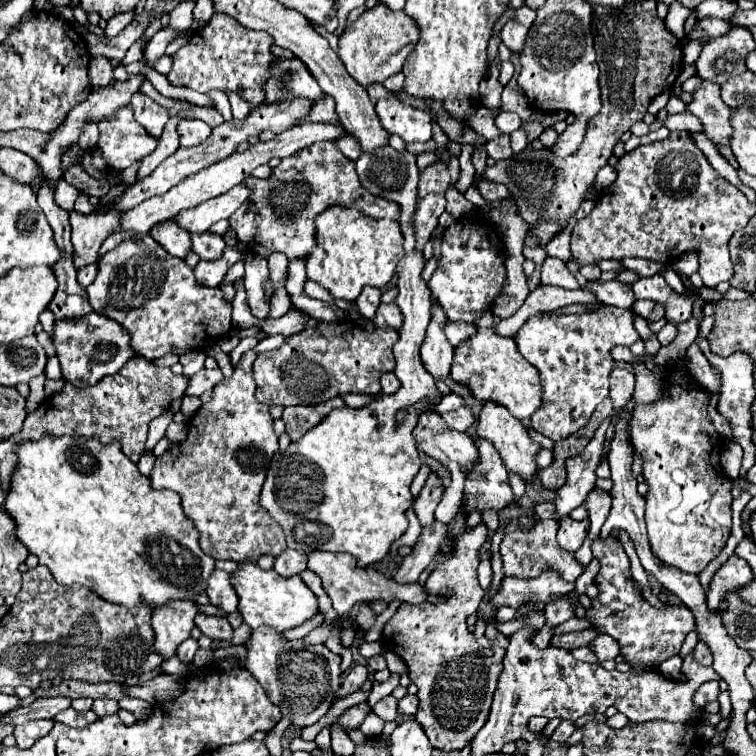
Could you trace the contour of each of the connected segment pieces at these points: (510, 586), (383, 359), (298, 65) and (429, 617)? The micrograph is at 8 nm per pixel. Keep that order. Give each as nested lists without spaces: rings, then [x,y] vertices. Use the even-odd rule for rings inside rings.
[[[548,570],[548,574],[540,574],[540,578],[532,578],[532,580],[504,578],[498,594],[490,602],[494,608],[502,608],[502,606],[518,608],[526,600],[548,602],[552,594],[568,594],[568,592],[574,592],[574,582],[564,582],[560,574]]]
[[[306,314],[306,324],[298,334],[292,334],[284,340],[278,350],[262,352],[254,360],[254,378],[256,378],[256,400],[268,406],[312,406],[318,402],[326,402],[338,394],[362,392],[368,396],[380,394],[380,376],[384,372],[394,370],[394,354],[392,346],[398,338],[398,332],[392,328],[376,328],[374,332],[366,332],[362,326],[354,322],[322,322]]]
[[[298,58],[276,60],[270,66],[270,80],[266,82],[264,90],[266,90],[266,102],[296,98],[296,96],[316,100],[324,94],[320,90],[318,82],[312,78],[308,68],[304,66],[304,62],[300,62]],[[314,94],[318,94],[318,96],[314,96]]]
[[[478,524],[472,532],[464,532],[454,538],[454,556],[438,566],[426,580],[430,594],[444,590],[448,598],[442,604],[400,604],[396,614],[388,620],[382,632],[382,648],[396,652],[408,666],[412,684],[418,686],[418,712],[416,722],[426,732],[430,744],[436,750],[450,752],[462,750],[474,734],[484,726],[492,694],[502,670],[504,648],[492,648],[492,660],[474,660],[482,656],[482,648],[474,634],[466,626],[466,618],[478,610],[484,590],[478,584],[476,568],[480,548],[488,540],[488,528]]]

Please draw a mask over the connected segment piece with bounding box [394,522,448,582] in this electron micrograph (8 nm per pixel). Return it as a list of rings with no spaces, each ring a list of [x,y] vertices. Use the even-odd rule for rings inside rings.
[[[436,522],[428,528],[422,528],[418,542],[414,544],[412,552],[404,558],[394,580],[396,582],[416,582],[418,576],[424,572],[424,568],[432,562],[432,558],[440,550],[440,544],[446,538],[446,532],[448,532],[448,526],[440,524],[440,522]]]

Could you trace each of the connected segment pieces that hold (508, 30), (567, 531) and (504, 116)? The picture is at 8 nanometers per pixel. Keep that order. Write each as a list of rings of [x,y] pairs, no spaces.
[[[522,6],[514,12],[514,16],[504,24],[502,28],[502,42],[512,50],[512,52],[522,52],[524,48],[524,42],[526,42],[526,34],[528,34],[528,28],[532,26],[536,18],[536,10],[528,8],[528,6]]]
[[[570,516],[562,518],[559,522],[558,536],[556,536],[560,548],[568,550],[568,552],[576,552],[588,534],[588,526],[590,526],[588,518],[580,521],[574,520]]]
[[[500,112],[500,114],[496,116],[496,126],[498,126],[500,132],[512,134],[514,130],[518,130],[518,128],[522,126],[522,120],[520,120],[520,116],[514,114],[514,112]]]

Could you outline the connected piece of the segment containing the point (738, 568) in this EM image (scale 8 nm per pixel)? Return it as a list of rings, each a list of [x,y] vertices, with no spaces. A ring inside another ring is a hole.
[[[732,554],[728,558],[728,562],[722,564],[722,568],[710,580],[710,586],[708,586],[708,592],[706,592],[709,612],[711,614],[716,613],[716,606],[720,604],[720,598],[724,598],[724,594],[728,590],[742,588],[744,584],[748,584],[752,580],[754,580],[754,574],[752,574],[750,566],[742,558]]]

